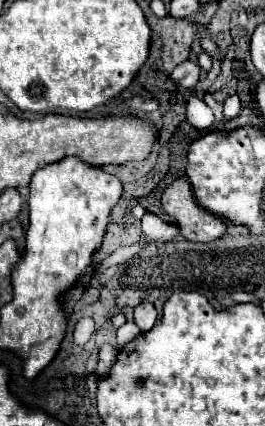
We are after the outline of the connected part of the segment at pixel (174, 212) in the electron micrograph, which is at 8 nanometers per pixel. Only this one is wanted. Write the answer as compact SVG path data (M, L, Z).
M175 179L161 195L161 207L177 223L179 233L187 241L207 243L225 233L225 221L205 211L193 199L193 191L187 179Z

